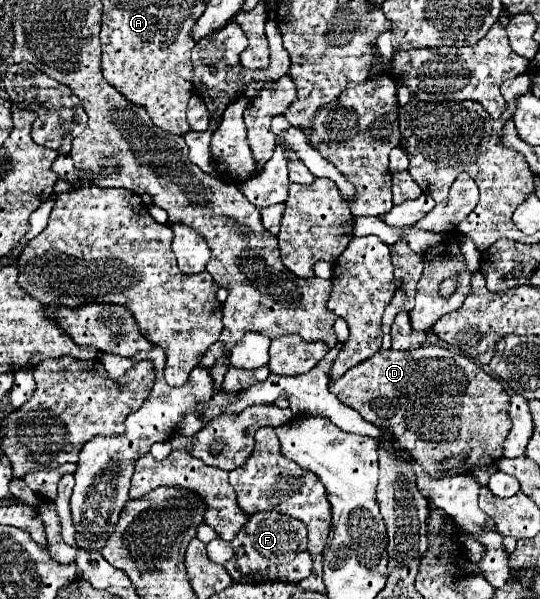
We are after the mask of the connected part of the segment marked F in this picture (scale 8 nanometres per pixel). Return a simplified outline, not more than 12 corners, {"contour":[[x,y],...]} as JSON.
{"contour":[[250,515],[224,565],[236,583],[298,583],[312,573],[306,527]]}

